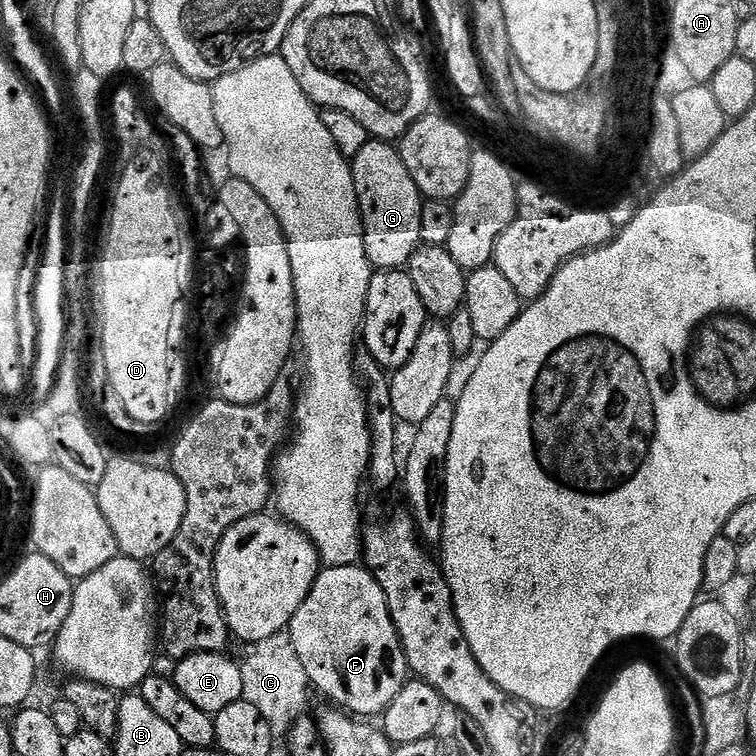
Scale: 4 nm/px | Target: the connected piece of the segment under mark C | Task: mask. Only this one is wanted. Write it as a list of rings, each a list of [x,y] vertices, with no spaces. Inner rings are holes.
[[[287,629],[264,638],[249,649],[250,654],[241,663],[243,670],[243,694],[241,699],[250,702],[262,713],[270,725],[273,737],[287,737],[294,721],[305,712],[310,685],[305,667],[298,659],[298,652]]]

